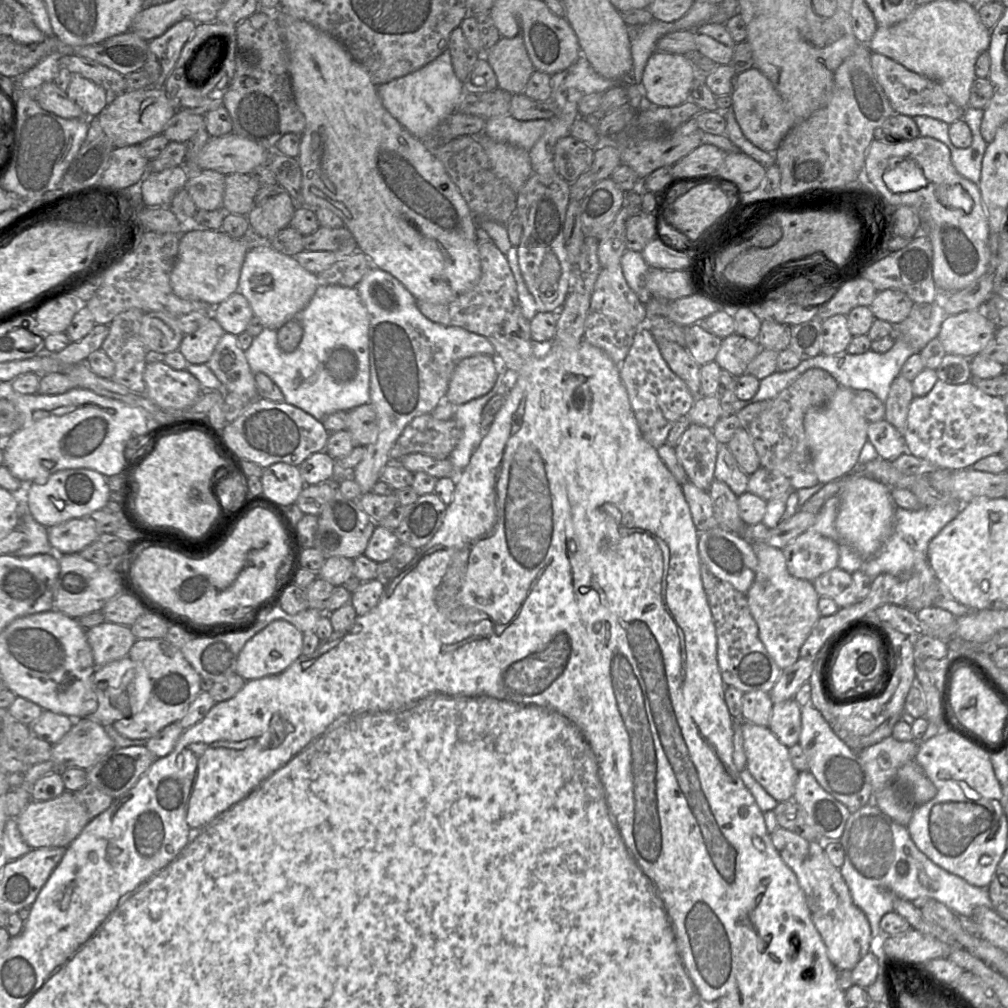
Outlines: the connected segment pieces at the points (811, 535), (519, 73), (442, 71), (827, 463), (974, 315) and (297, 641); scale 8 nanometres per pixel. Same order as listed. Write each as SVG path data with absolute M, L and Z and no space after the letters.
M809 529L786 545L783 555L792 576L814 581L838 567L839 545L836 541Z
M501 37L483 55L496 76L497 88L512 95L523 93L535 68L521 37Z
M448 48L426 66L377 87L383 107L421 142L432 141L439 124L454 113L465 93L453 70Z
M839 386L839 388L835 392L835 394L830 398L829 401L827 401L824 405L821 405L819 407L810 408L804 416L803 424L804 424L805 434L806 434L806 438L808 442L808 447L810 449L814 471L820 484L826 484L828 482L841 479L847 476L848 474L854 472L858 467L858 458L859 458L861 449L863 445L866 443L866 441L868 441L867 430L868 430L869 422L860 414L860 412L854 405L854 391L862 391L862 390L853 390L848 387Z
M973 309L949 315L937 337L946 354L971 358L989 344L997 328L982 310Z
M274 620L245 643L237 658L236 673L246 681L279 674L302 655L302 646L303 632L286 620Z

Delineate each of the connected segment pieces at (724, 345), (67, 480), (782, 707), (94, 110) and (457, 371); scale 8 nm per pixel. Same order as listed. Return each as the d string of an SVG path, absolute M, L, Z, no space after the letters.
M734 333L722 340L714 361L721 369L727 370L734 377L739 377L746 373L748 365L760 349L756 340Z
M65 469L53 473L45 483L27 484L28 507L41 525L49 528L73 518L90 516L102 510L109 501L110 489L106 477L94 470Z
M794 699L773 703L769 729L788 748L799 742L801 709Z
M81 75L72 76L66 94L88 118L98 117L110 103L111 97L102 86Z
M478 354L462 359L456 365L449 381L445 399L431 412L439 420L454 417L455 406L487 394L495 385L498 372L493 358Z

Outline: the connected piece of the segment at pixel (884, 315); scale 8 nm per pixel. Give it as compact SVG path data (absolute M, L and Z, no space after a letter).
M887 289L877 293L869 308L875 319L897 325L907 318L914 302L902 291Z

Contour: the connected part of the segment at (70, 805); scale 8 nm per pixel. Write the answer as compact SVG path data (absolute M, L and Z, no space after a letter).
M65 790L59 797L48 801L32 800L16 818L23 840L31 849L68 847L91 821L86 809L73 792Z

